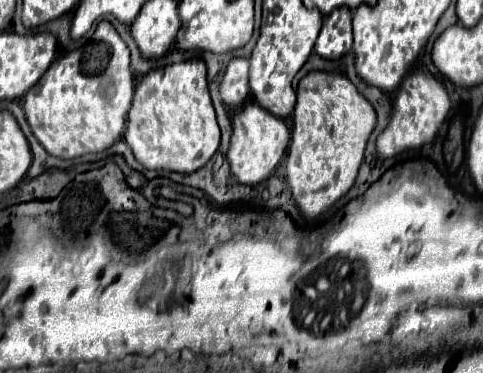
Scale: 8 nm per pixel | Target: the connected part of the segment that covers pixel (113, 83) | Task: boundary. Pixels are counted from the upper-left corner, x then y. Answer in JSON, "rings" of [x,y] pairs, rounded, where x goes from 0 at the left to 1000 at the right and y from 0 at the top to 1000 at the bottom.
{"rings":[[[211,56],[195,83],[190,110],[178,115],[178,126],[166,126],[116,158],[108,180],[91,196],[91,206],[54,249],[50,260],[54,319],[62,330],[70,367],[112,421],[149,426],[178,410],[203,410],[232,394],[244,373],[253,373],[253,357],[261,346],[261,308],[269,298],[277,260],[277,233],[282,201],[269,180],[269,137],[240,88],[240,78],[224,56]]]}

